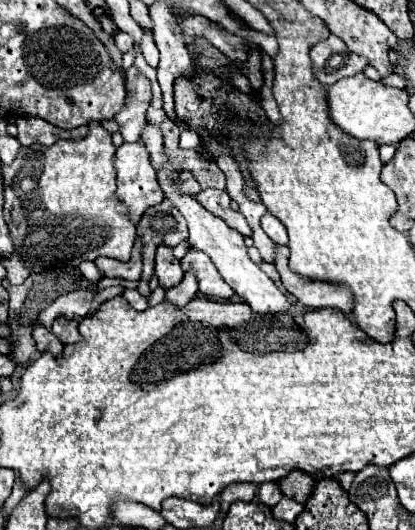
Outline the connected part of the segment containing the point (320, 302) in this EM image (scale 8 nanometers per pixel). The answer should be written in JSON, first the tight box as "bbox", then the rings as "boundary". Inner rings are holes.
{"bbox":[276,246,354,314],"boundary":[[[276,246],[276,250],[276,270],[280,272],[284,288],[294,294],[298,302],[310,308],[338,308],[344,314],[350,314],[354,300],[348,288],[292,274],[288,268],[288,246]]]}

